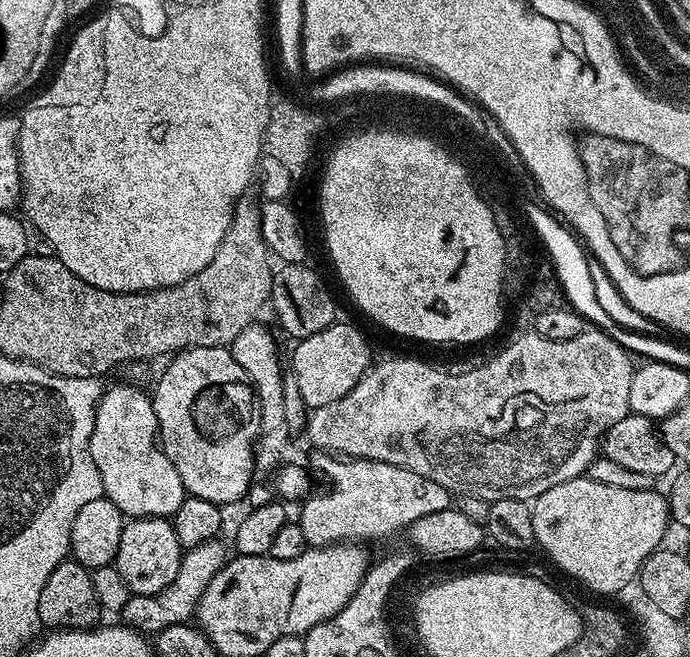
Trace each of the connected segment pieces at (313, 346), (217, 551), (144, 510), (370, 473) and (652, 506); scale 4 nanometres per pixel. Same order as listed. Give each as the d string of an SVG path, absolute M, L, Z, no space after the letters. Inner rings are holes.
M343 322L334 323L326 330L318 330L318 334L310 334L310 338L299 341L295 347L290 369L298 376L299 389L309 409L339 402L347 392L354 390L354 386L358 386L374 363L367 338L354 325Z
M220 538L207 540L187 549L180 557L174 582L170 582L166 590L158 590L158 594L153 596L129 595L122 613L123 623L145 634L161 632L166 630L166 626L189 623L200 606L202 594L206 594L206 586L210 586L210 578L214 578L214 574L218 574L218 570L222 570L222 566L230 559L230 552L224 549L222 541Z
M132 384L105 387L96 405L96 421L90 438L90 454L100 472L104 496L125 517L162 516L171 518L186 498L182 480L164 453L160 427L152 397Z
M336 454L329 455L327 460L324 476L332 483L332 489L325 496L309 495L299 505L298 522L311 547L384 540L395 532L403 533L411 528L418 518L449 507L448 489L438 486L438 482L430 482L430 478L422 478L422 474L414 474L414 470L402 470L377 460L341 458Z
M587 475L578 476L575 480L567 480L558 486L550 486L550 490L546 490L546 494L536 497L531 501L532 517L534 518L534 534L536 535L536 544L544 547L544 552L565 572L568 576L573 576L580 584L585 584L592 592L601 592L608 598L615 597L615 594L622 586L626 585L630 579L639 577L640 568L646 562L649 554L656 551L665 543L664 535L670 529L670 513L668 511L668 501L663 491L656 492L652 488L646 490L622 490L622 486L602 486L602 482L594 482L589 480Z

